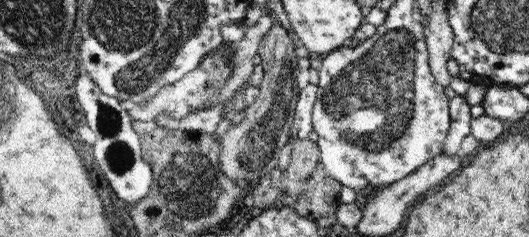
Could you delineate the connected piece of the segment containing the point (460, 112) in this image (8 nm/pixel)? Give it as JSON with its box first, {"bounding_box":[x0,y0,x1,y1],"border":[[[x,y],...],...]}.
{"bounding_box":[442,95,471,156],"border":[[[457,95],[449,101],[449,112],[451,115],[451,126],[444,140],[442,155],[454,156],[460,154],[462,139],[471,133],[471,111],[466,104],[465,97]]]}

